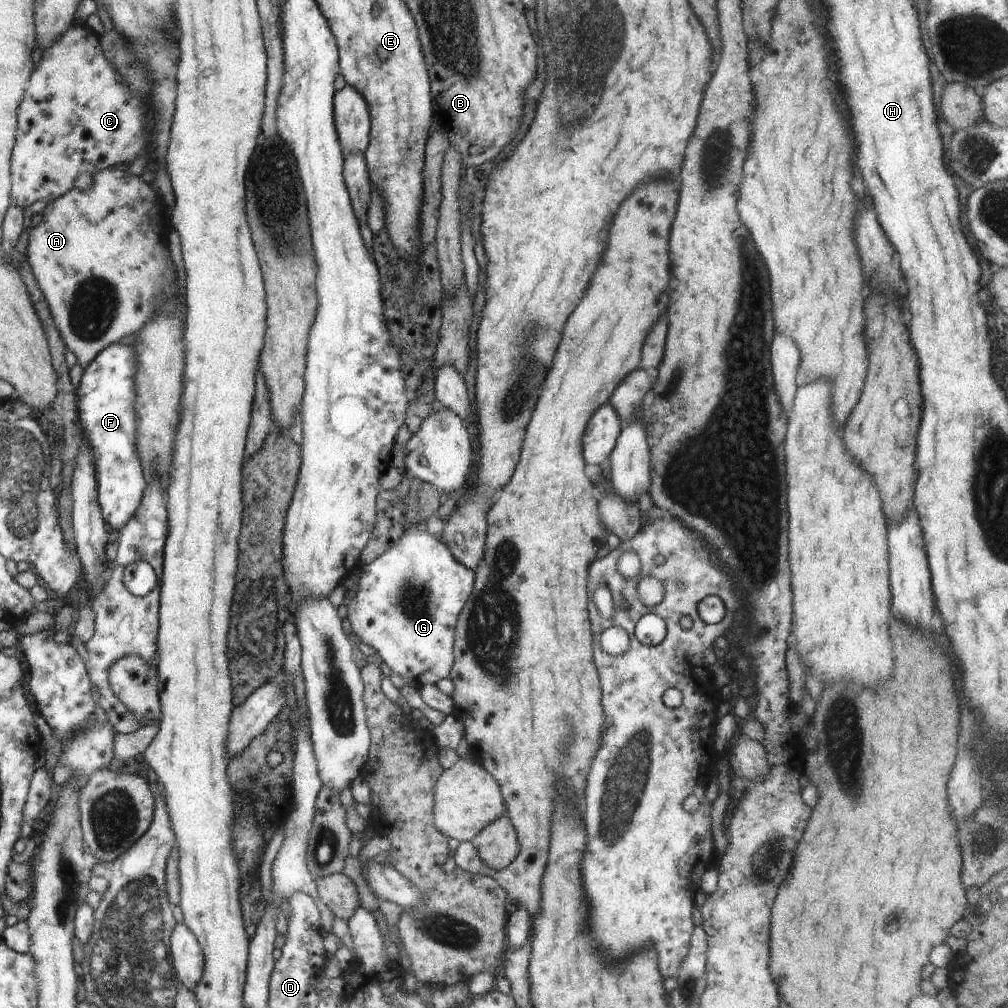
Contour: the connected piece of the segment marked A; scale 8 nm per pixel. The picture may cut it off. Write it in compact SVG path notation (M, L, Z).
M105 169L93 178L92 188L84 192L71 188L47 204L40 224L28 231L29 242L24 250L58 332L83 369L104 348L138 333L157 311L161 298L171 295L171 286L176 281L173 278L176 270L166 246L170 215L150 184L128 170Z

